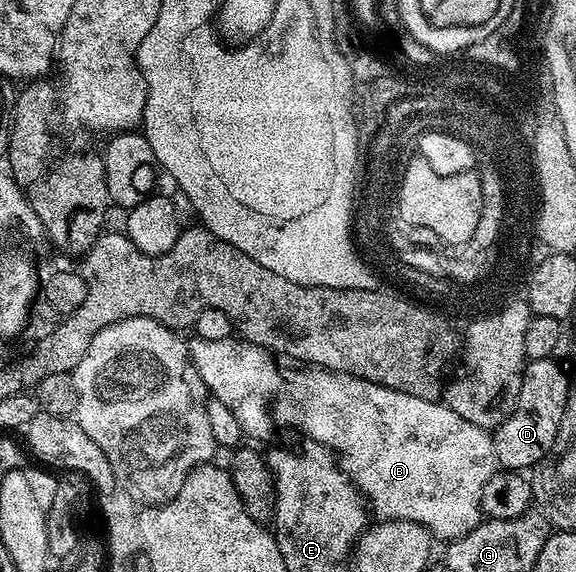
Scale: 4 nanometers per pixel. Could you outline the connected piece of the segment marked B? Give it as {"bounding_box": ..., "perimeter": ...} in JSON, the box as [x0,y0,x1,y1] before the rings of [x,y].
{"bounding_box":[188,337,499,541],"perimeter":[[[193,337],[188,340],[188,344],[189,359],[195,365],[201,380],[205,382],[205,387],[209,390],[210,396],[223,401],[223,405],[227,405],[227,409],[231,409],[231,413],[235,413],[235,421],[239,421],[242,432],[248,438],[249,435],[253,439],[267,438],[273,431],[273,411],[285,411],[285,423],[287,426],[294,427],[297,431],[302,431],[302,436],[305,439],[313,439],[316,443],[321,443],[335,453],[335,458],[341,470],[348,475],[349,480],[355,484],[357,490],[367,500],[370,512],[378,520],[402,519],[403,521],[418,523],[429,528],[429,534],[437,541],[441,541],[441,539],[445,539],[444,541],[458,539],[467,533],[471,533],[471,529],[475,529],[482,523],[481,498],[483,497],[483,485],[487,485],[487,481],[491,481],[491,477],[499,469],[495,439],[486,428],[471,425],[471,421],[463,421],[463,417],[459,417],[459,413],[455,413],[450,407],[445,406],[444,402],[432,403],[431,401],[423,401],[420,397],[411,397],[411,393],[396,391],[390,387],[384,387],[378,383],[348,375],[342,371],[327,371],[315,366],[310,366],[308,369],[297,369],[301,371],[289,371],[284,375],[281,372],[280,365],[277,364],[280,362],[275,358],[272,351],[268,351],[266,347],[260,347],[254,343],[244,342],[237,337],[230,337],[223,341],[203,341]]]}

